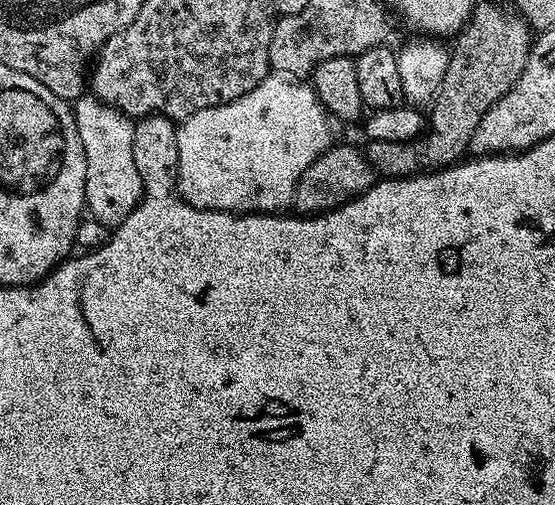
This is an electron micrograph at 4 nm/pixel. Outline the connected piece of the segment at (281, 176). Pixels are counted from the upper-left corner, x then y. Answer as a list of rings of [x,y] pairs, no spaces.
[[[270,74],[234,102],[190,114],[177,127],[178,191],[195,208],[280,214],[293,203],[302,174],[330,146],[330,117],[311,83]]]

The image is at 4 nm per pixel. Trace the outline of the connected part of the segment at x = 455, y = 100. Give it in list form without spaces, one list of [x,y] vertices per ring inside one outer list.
[[[480,3],[473,7],[472,17],[455,37],[456,49],[451,49],[448,69],[431,101],[432,113],[427,113],[423,134],[406,142],[367,141],[366,155],[381,177],[423,176],[426,172],[438,172],[457,163],[469,151],[468,143],[474,130],[478,130],[478,122],[482,122],[486,110],[518,82],[528,61],[528,49],[534,43],[527,21],[519,12],[508,8]]]

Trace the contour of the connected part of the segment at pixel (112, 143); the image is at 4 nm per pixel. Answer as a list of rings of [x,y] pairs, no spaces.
[[[96,128],[92,133],[87,133],[86,154],[86,194],[84,203],[87,215],[93,216],[100,224],[115,226],[120,224],[140,204],[144,195],[142,178],[134,166],[134,154],[131,143],[127,137],[116,132],[104,140],[104,132]]]

